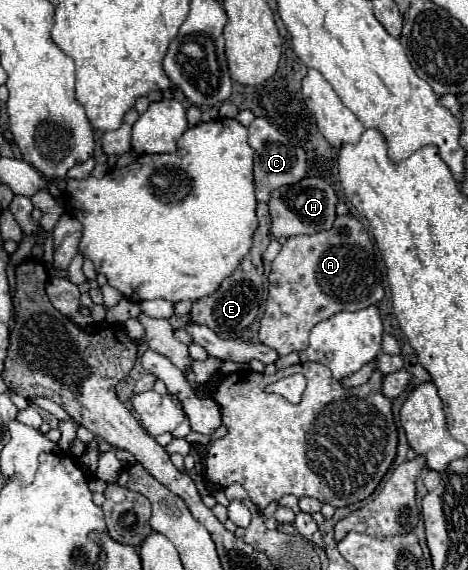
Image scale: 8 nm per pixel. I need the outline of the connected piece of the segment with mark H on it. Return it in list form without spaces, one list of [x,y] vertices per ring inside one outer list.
[[[306,177],[298,181],[296,185],[280,187],[272,193],[270,197],[270,215],[272,215],[272,229],[270,233],[276,239],[288,239],[296,235],[306,235],[306,233],[320,233],[332,227],[336,219],[336,203],[338,195],[334,193],[332,185],[328,185],[320,177]]]

